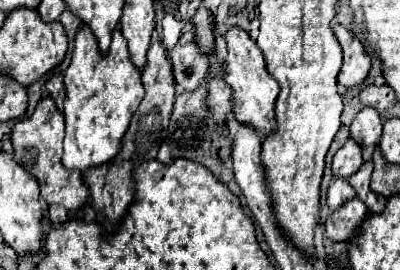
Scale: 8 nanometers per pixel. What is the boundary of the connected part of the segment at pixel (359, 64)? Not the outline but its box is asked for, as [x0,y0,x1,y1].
[333,22,371,88]

